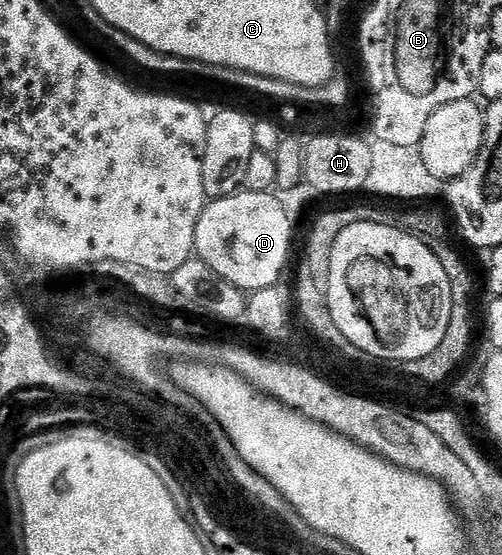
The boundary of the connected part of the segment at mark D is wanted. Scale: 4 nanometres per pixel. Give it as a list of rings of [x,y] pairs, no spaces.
[[[239,191],[230,197],[222,197],[218,201],[210,201],[205,211],[196,223],[196,239],[194,251],[216,275],[220,275],[228,283],[232,283],[243,291],[257,291],[260,289],[273,290],[274,284],[282,277],[286,269],[286,260],[290,257],[290,221],[291,214],[287,213],[285,204],[274,198],[273,192],[248,193]]]

